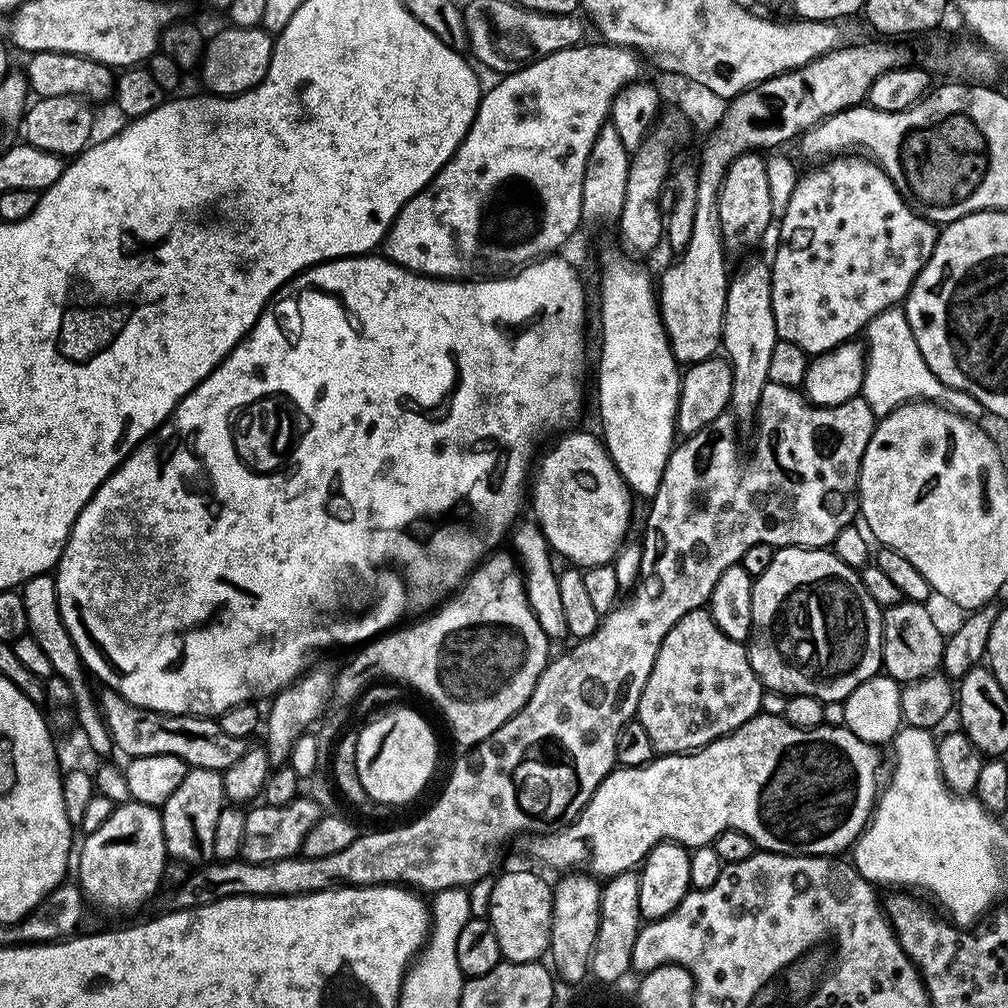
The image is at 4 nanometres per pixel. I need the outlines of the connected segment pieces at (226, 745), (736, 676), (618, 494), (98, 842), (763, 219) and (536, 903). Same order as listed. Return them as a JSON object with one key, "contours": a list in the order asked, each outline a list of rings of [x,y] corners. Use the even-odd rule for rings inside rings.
{"contours":[[[[101,687],[98,692],[100,713],[110,730],[112,747],[124,758],[149,756],[150,754],[170,754],[182,758],[189,768],[205,768],[223,774],[227,768],[234,766],[250,746],[248,740],[233,738],[226,734],[215,719],[207,716],[179,716],[169,712],[155,712],[138,706],[117,692],[115,688]],[[101,691],[101,692],[100,692]]],[[[707,607],[695,608],[672,627],[666,638],[662,638],[650,678],[646,678],[642,698],[636,707],[635,719],[645,727],[656,754],[679,756],[706,747],[710,741],[738,730],[738,726],[760,715],[760,703],[765,691],[754,666],[750,666],[747,647],[739,640],[726,638],[726,634],[718,630]]],[[[565,431],[559,437],[561,440],[544,457],[541,455],[535,461],[534,475],[530,480],[530,508],[532,504],[536,511],[535,523],[544,531],[553,553],[557,557],[565,556],[569,565],[586,569],[615,561],[616,553],[629,539],[628,527],[632,524],[634,496],[628,491],[628,483],[618,474],[603,439],[588,432],[572,431]]],[[[121,803],[113,807],[110,818],[98,830],[87,833],[83,839],[84,845],[78,848],[80,865],[75,865],[74,872],[80,875],[80,890],[89,905],[97,904],[108,912],[132,912],[161,891],[164,865],[170,857],[157,805]]],[[[759,151],[743,152],[738,158],[734,158],[734,162],[730,162],[718,194],[718,218],[724,246],[729,253],[744,252],[747,248],[754,247],[767,234],[768,227],[771,224],[773,227],[774,217],[770,206],[770,181],[766,178],[766,159]]],[[[504,872],[498,876],[491,881],[493,884],[488,892],[486,919],[494,930],[494,938],[498,938],[500,955],[509,964],[537,963],[541,959],[540,955],[544,956],[549,951],[551,942],[553,885],[547,884],[536,872]]]]}

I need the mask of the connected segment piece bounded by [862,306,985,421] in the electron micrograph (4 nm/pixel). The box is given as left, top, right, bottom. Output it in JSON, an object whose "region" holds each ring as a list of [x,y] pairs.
{"region":[[[903,307],[888,308],[873,318],[868,323],[867,336],[866,374],[862,395],[877,418],[888,416],[896,408],[914,400],[943,404],[945,408],[969,420],[979,421],[985,415],[984,408],[973,396],[957,388],[947,387],[936,377],[934,370],[926,366],[926,358],[922,358],[922,350],[918,350],[918,342],[914,342],[914,334]]]}

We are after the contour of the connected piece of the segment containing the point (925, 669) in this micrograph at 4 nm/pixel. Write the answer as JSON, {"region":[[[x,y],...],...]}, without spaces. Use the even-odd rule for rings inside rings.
{"region":[[[901,599],[900,603],[883,609],[882,615],[882,668],[887,675],[905,686],[941,667],[946,638],[933,625],[924,602]]]}

